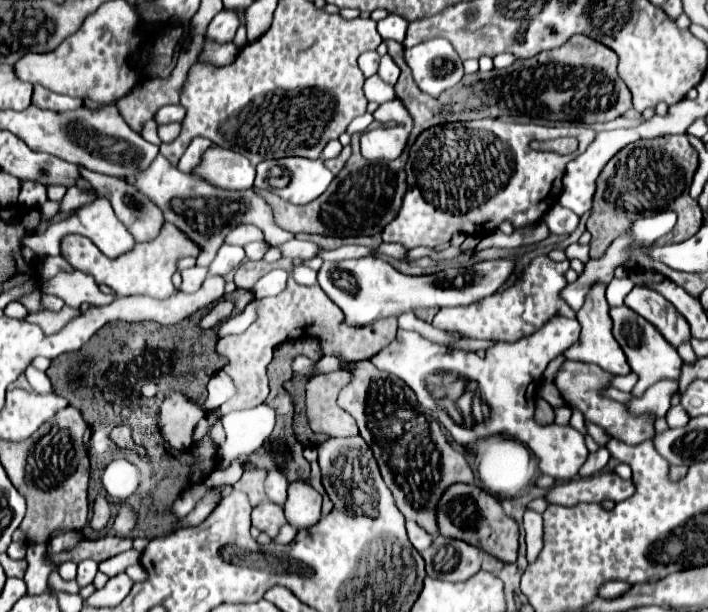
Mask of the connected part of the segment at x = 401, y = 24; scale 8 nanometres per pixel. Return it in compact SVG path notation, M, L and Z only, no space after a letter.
M389 14L387 18L383 18L379 22L379 34L383 40L397 40L403 42L405 40L405 32L407 32L409 22L397 14Z

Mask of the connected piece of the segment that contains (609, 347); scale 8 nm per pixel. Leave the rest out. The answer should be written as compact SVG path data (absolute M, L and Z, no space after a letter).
M595 284L591 288L591 292L587 294L587 300L583 304L583 308L577 312L577 320L581 324L581 338L567 352L563 352L563 356L567 360L593 362L593 364L597 364L601 370L605 370L609 374L629 374L631 368L627 364L627 358L625 358L623 350L619 348L617 340L613 338L613 332L611 332L613 322L611 322L611 316L607 312L607 300L605 300L605 286L603 284Z

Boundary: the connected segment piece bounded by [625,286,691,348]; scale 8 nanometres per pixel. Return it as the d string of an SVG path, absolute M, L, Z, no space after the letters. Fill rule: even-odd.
M635 286L625 298L625 306L651 322L675 348L683 342L691 342L687 320L655 290Z

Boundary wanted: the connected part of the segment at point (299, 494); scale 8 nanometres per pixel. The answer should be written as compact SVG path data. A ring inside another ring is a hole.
M307 482L289 484L289 498L285 502L287 522L295 528L311 528L321 520L321 496Z

